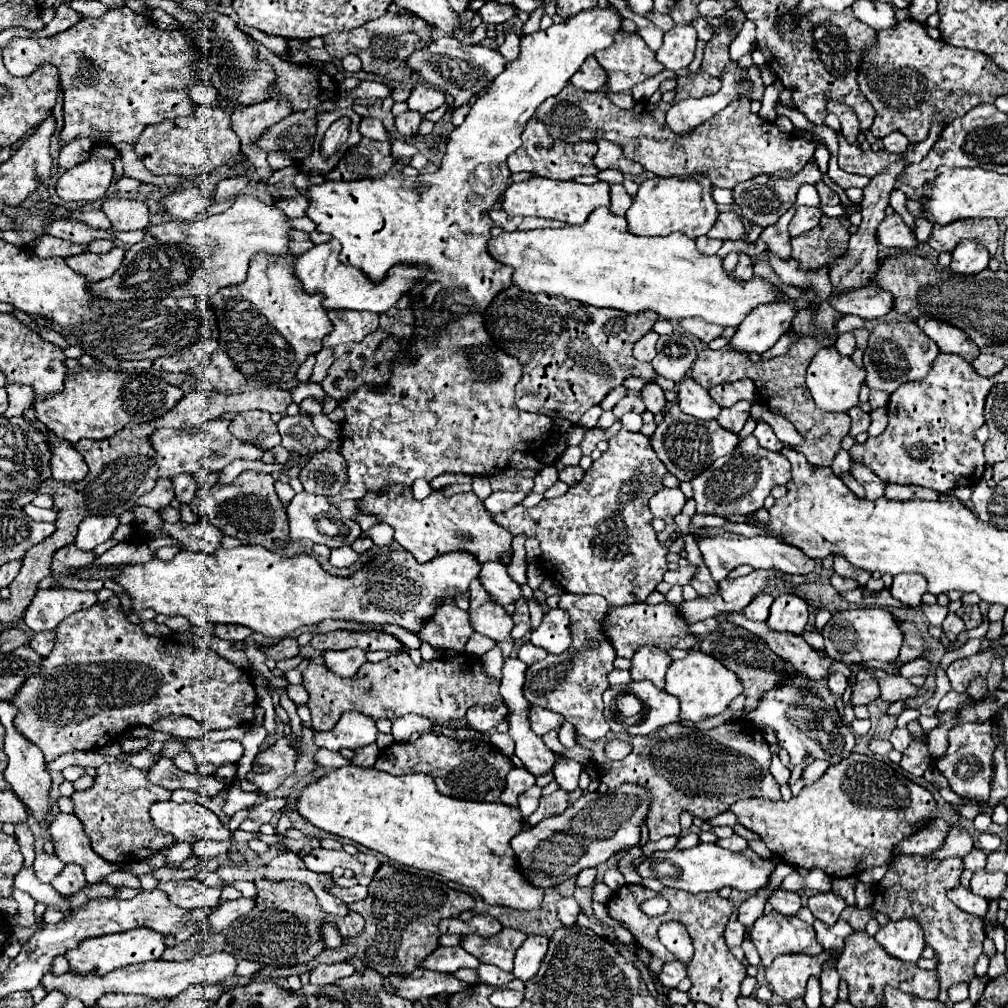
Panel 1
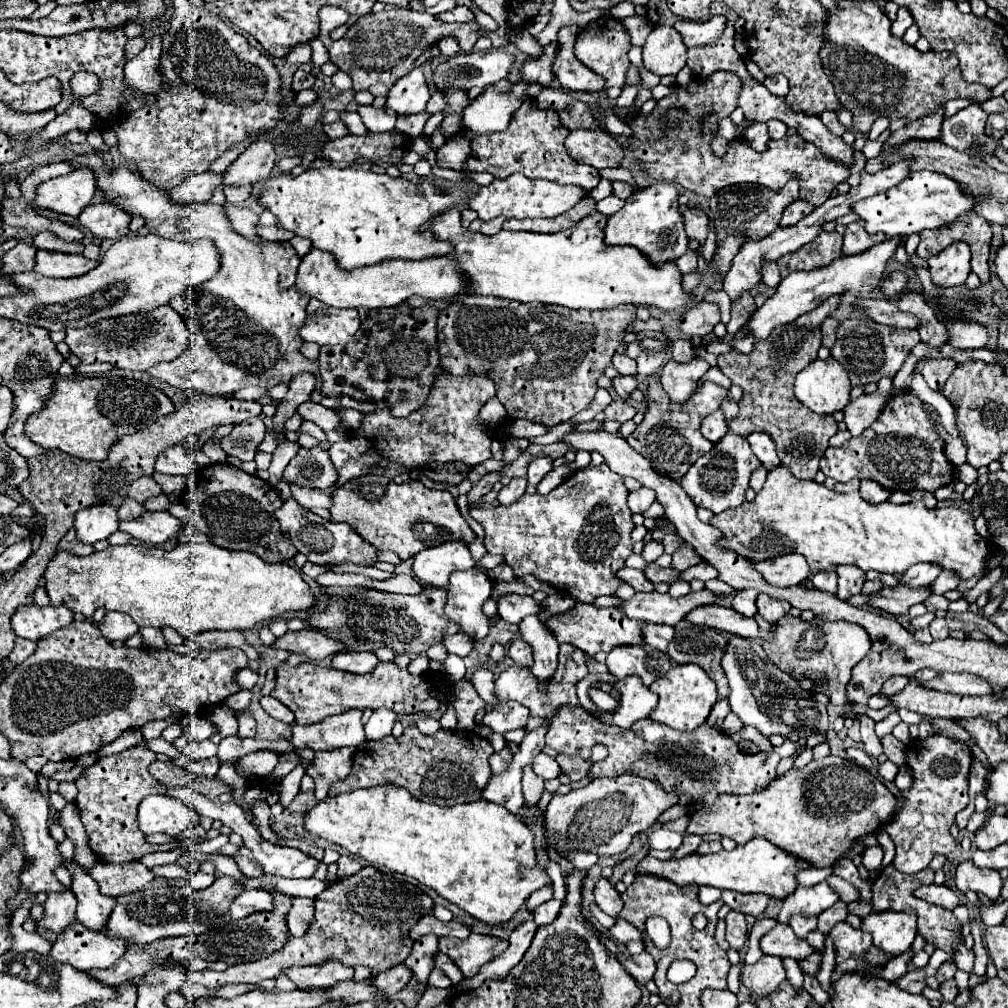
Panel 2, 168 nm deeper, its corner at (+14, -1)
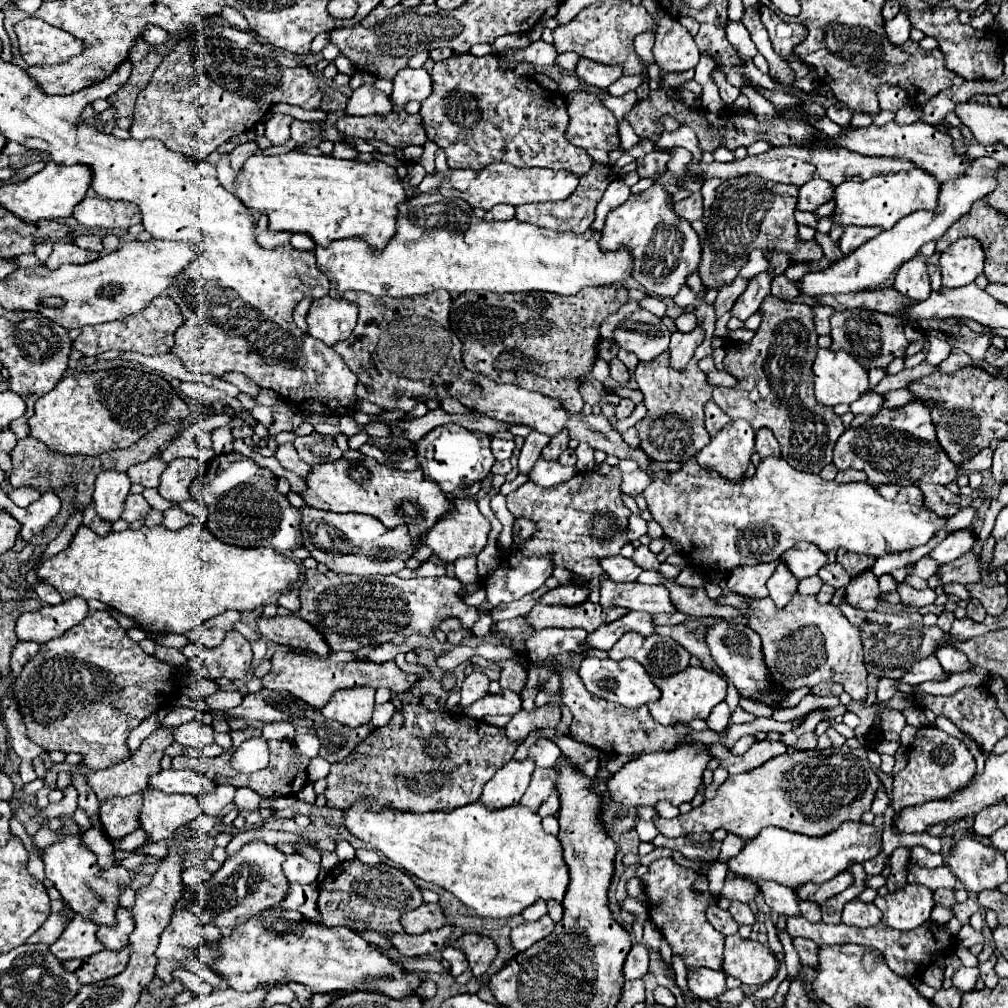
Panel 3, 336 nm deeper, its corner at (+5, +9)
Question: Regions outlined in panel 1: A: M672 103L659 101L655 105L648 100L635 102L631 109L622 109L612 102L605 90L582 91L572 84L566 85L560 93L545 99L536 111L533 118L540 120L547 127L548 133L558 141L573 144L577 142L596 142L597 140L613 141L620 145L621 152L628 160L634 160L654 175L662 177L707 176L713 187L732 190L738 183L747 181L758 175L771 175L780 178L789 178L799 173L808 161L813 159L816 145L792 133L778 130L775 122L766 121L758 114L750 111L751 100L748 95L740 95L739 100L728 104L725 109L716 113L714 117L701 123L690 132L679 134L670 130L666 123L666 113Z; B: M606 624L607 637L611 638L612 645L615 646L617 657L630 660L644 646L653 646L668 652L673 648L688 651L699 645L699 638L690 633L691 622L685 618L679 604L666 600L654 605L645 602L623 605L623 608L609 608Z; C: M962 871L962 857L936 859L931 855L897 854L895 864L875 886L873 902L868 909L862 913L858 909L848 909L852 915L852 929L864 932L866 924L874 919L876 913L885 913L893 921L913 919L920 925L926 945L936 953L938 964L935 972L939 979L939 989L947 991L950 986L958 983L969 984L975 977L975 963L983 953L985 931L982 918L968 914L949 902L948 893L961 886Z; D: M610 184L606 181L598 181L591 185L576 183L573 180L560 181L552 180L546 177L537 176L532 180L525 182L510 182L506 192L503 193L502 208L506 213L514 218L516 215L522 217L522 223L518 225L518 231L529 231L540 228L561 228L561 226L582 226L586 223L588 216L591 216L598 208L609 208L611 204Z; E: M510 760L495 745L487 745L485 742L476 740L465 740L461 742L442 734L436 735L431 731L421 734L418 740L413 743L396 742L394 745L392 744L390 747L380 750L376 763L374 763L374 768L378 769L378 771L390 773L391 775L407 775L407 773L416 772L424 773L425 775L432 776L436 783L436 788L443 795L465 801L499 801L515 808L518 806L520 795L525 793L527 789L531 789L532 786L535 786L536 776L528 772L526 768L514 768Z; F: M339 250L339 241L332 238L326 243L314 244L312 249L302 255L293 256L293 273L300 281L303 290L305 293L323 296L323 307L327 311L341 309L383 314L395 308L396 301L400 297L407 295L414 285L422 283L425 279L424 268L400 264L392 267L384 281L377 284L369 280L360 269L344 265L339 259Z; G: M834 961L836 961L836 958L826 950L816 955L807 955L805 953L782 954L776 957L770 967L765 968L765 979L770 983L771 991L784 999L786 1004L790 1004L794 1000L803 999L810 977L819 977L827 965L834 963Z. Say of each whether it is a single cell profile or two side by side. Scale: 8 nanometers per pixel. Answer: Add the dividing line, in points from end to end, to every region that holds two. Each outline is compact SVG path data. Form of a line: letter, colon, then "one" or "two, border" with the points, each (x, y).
A: one
B: one
C: one
D: two, border (523, 218), (532, 215), (555, 219), (562, 224)
E: two, border (513, 768), (506, 775), (505, 786), (499, 796), (499, 800)
F: one
G: one

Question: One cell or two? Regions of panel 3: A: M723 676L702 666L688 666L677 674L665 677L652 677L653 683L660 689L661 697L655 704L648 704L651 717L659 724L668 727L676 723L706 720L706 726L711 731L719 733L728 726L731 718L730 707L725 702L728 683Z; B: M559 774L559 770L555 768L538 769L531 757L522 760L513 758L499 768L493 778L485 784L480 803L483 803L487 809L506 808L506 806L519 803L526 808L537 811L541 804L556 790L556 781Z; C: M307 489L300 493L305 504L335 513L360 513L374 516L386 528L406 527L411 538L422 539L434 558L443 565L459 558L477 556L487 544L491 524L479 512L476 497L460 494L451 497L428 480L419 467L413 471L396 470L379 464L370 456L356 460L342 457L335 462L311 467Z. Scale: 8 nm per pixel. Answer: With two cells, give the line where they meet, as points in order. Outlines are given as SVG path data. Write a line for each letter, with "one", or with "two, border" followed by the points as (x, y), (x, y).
A: two, border (724, 701), (721, 701), (712, 709), (706, 721)
B: two, border (536, 767), (530, 775), (530, 781), (519, 802)
C: two, border (451, 497), (454, 507), (429, 530), (423, 540)

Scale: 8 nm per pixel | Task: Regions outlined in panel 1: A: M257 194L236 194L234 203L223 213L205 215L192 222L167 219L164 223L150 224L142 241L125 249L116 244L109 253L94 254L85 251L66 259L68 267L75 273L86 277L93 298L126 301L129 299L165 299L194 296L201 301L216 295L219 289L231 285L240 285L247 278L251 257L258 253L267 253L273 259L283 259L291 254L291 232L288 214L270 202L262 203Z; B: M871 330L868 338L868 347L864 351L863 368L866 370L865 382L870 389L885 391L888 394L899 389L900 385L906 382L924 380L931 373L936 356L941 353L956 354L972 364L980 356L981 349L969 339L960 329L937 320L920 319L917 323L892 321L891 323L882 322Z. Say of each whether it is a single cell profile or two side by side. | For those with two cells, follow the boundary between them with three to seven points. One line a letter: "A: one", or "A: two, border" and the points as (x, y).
A: two, border (126, 249), (121, 265), (110, 276), (90, 283)
B: two, border (917, 323), (917, 326), (940, 351)

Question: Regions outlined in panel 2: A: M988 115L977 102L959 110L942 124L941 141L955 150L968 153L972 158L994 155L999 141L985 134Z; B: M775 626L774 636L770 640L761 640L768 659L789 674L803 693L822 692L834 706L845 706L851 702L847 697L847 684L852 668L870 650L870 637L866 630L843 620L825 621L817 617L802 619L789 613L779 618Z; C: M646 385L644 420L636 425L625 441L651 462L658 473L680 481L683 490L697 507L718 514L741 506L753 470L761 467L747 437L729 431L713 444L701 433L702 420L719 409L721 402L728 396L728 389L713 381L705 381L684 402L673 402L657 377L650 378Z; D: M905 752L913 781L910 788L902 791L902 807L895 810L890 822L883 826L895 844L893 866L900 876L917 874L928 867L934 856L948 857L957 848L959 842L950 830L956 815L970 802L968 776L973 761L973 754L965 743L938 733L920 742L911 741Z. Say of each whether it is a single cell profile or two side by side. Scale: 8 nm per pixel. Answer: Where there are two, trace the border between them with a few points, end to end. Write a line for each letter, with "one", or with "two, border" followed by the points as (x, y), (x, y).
A: one
B: one
C: two, border (714, 444), (696, 461), (679, 480)
D: one

